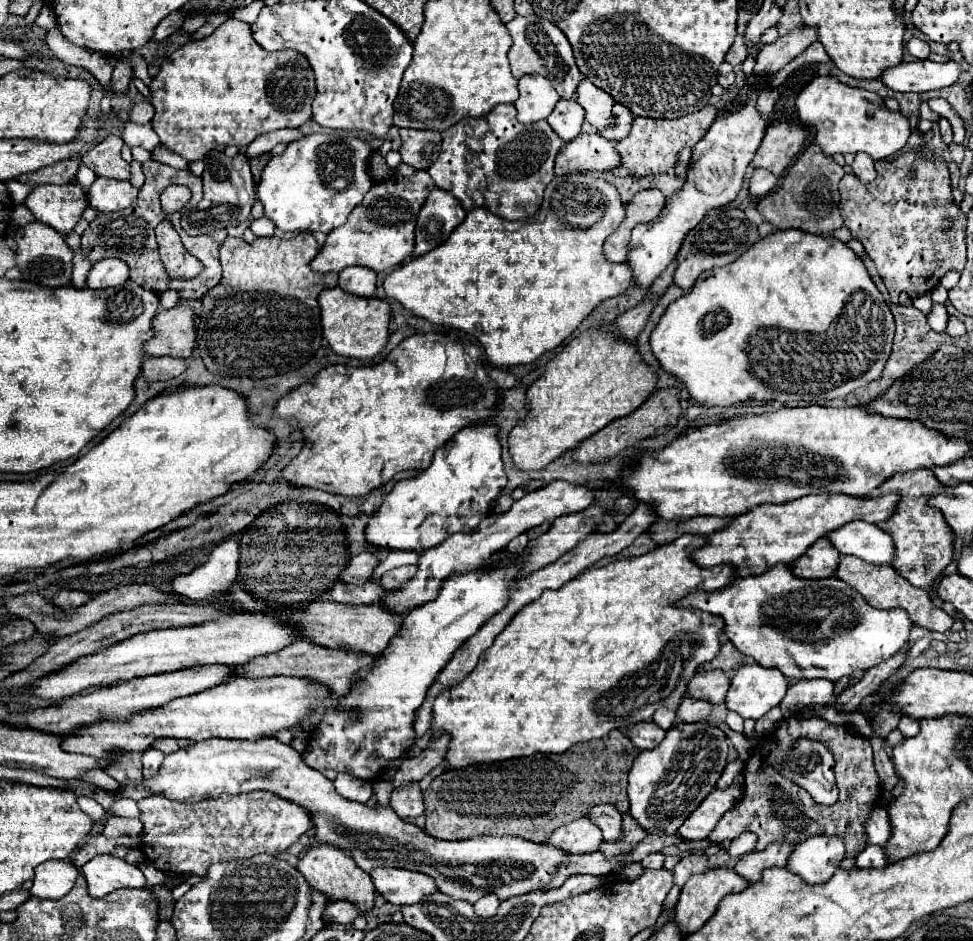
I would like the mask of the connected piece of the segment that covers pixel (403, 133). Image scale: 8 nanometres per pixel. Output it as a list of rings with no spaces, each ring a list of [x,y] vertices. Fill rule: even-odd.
[[[400,129],[400,155],[402,161],[414,169],[428,169],[440,153],[440,133],[438,131],[418,131],[418,129]]]

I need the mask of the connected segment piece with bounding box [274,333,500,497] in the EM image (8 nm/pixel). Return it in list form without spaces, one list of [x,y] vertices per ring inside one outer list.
[[[426,333],[426,335],[412,335],[408,339],[404,339],[396,349],[394,349],[394,361],[392,359],[384,359],[382,363],[378,363],[376,367],[344,367],[344,365],[330,365],[326,369],[322,369],[318,375],[316,375],[316,381],[308,381],[308,383],[302,383],[298,389],[292,389],[290,393],[286,393],[274,407],[274,415],[280,419],[280,421],[296,421],[300,425],[300,431],[304,435],[304,447],[302,451],[298,453],[298,457],[294,457],[284,469],[282,469],[282,477],[294,485],[294,487],[314,487],[314,489],[322,489],[322,491],[328,491],[328,493],[334,493],[334,495],[344,495],[344,497],[360,497],[360,495],[366,495],[370,493],[372,489],[378,489],[382,487],[384,483],[388,483],[398,471],[406,471],[406,469],[418,469],[418,471],[424,471],[430,467],[432,463],[432,457],[434,457],[434,451],[438,447],[442,447],[444,443],[448,443],[460,429],[464,429],[466,425],[472,425],[472,423],[478,423],[478,421],[486,421],[488,417],[494,415],[494,405],[496,405],[496,399],[500,395],[500,389],[490,381],[488,373],[484,371],[484,367],[476,367],[476,373],[474,373],[474,379],[470,379],[470,383],[454,383],[454,381],[446,381],[444,379],[444,373],[446,373],[446,345],[448,339],[441,333]]]

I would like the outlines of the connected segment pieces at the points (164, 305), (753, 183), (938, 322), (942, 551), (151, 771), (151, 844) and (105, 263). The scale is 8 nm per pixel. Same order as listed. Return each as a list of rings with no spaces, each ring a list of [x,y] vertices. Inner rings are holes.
[[[178,291],[160,293],[160,309],[172,309],[176,305],[178,305]]]
[[[756,169],[750,177],[750,195],[752,197],[764,197],[766,193],[770,193],[770,189],[774,189],[774,185],[778,185],[778,177],[772,175],[766,169]]]
[[[934,303],[932,309],[930,309],[930,313],[928,313],[928,325],[930,325],[934,331],[944,331],[944,329],[946,329],[946,321],[948,321],[946,305]]]
[[[914,469],[914,471],[898,473],[898,477],[892,477],[890,481],[886,481],[886,485],[880,487],[880,493],[900,493],[902,495],[902,499],[894,511],[894,517],[880,523],[880,527],[892,535],[894,545],[896,545],[898,559],[894,561],[894,569],[898,569],[898,573],[902,577],[906,577],[912,585],[924,587],[924,589],[934,585],[938,575],[954,559],[952,529],[946,523],[944,515],[936,507],[928,505],[928,499],[942,493],[944,489],[946,489],[946,485],[942,485],[930,469]]]
[[[146,749],[142,753],[142,773],[144,773],[144,777],[146,779],[156,777],[162,761],[164,761],[164,753],[162,751],[158,751],[158,749]]]
[[[258,791],[248,795],[216,795],[200,803],[172,801],[164,795],[150,795],[138,803],[144,823],[142,851],[160,871],[190,873],[202,877],[214,863],[248,859],[252,855],[286,851],[300,835],[314,829],[310,813],[274,793]]]
[[[102,259],[92,265],[88,273],[88,287],[90,289],[108,289],[124,285],[128,279],[128,265],[118,259]]]

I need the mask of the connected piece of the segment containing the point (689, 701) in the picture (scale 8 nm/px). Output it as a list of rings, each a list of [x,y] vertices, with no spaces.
[[[686,695],[682,699],[682,705],[678,709],[678,717],[676,723],[694,723],[694,721],[704,721],[712,711],[712,703],[710,701],[702,701],[702,699],[694,699],[692,695]]]

